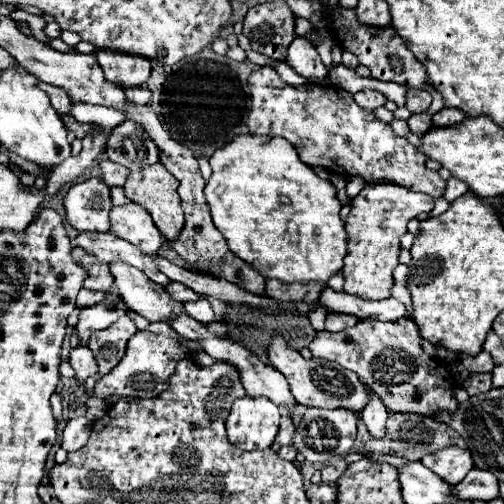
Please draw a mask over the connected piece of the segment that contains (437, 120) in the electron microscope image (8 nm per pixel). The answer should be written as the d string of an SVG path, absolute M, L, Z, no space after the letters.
M441 108L435 116L433 116L433 124L435 126L451 126L455 122L461 122L465 118L465 112L459 108Z

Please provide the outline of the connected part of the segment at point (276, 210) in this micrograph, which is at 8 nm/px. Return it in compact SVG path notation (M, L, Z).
M241 134L223 148L215 150L209 164L213 174L207 180L205 196L213 224L225 236L231 252L235 252L241 260L247 260L247 264L251 264L261 276L277 278L285 284L325 284L343 268L343 258L347 254L347 230L339 216L341 202L337 200L337 190L329 180L319 178L311 166L303 164L287 140Z

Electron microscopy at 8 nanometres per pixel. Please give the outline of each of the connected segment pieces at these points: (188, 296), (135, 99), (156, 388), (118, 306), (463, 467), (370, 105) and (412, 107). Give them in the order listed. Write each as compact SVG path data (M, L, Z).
M171 282L171 284L165 286L165 290L167 290L167 292L171 294L171 298L177 300L177 302L187 302L187 300L197 300L197 298L199 298L199 294L195 294L191 288L187 288L187 286L181 284L181 282Z
M143 86L143 88L127 88L125 94L131 96L131 104L135 104L135 106L145 106L145 104L149 102L151 90L149 90L147 86Z
M165 322L151 323L146 330L137 332L125 350L125 356L121 358L121 362L103 378L97 380L93 396L87 400L87 418L89 420L97 420L99 416L103 416L103 412L107 410L105 402L111 396L131 396L131 398L153 398L159 392L163 392L163 388L167 388L165 380L169 380L171 372L175 370L175 360L183 358L189 354L189 346L187 342L179 336L173 328L169 328Z
M111 292L111 296L107 298L107 302L85 308L85 310L79 314L79 322L77 322L77 326L75 326L75 332L79 334L79 342L85 346L87 340L89 340L89 336L91 336L95 330L111 326L119 316L125 314L125 310L127 310L127 308L125 308L123 300L119 300L119 294L117 294L117 292Z
M459 446L441 448L441 450L425 456L421 462L431 472L435 472L437 476L441 476L443 480L447 480L451 484L461 482L467 476L467 472L473 468L471 452L467 448L459 448Z
M361 90L355 94L355 102L367 110L375 110L379 106L385 106L387 98L381 94L381 92L375 92L375 90Z
M407 88L407 102L405 102L405 106L409 108L411 114L425 112L431 106L431 94L427 90Z

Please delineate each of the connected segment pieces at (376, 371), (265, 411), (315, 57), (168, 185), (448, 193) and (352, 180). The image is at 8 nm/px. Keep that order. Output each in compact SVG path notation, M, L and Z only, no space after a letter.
M411 318L395 322L359 320L353 328L343 332L317 332L309 350L315 358L339 362L359 374L363 384L371 386L383 400L389 412L415 412L421 416L435 416L439 412L457 412L459 402L453 394L457 384L447 364L439 358L431 358L421 348L417 326Z
M239 398L227 418L227 436L241 450L269 448L279 432L281 414L271 400Z
M295 36L295 40L289 44L289 48L287 48L287 64L297 74L307 78L309 82L323 80L327 76L327 68L323 66L315 46L303 36Z
M159 162L139 172L129 172L127 182L125 182L125 194L131 198L131 202L143 204L143 208L147 208L147 212L155 220L155 226L167 240L173 240L179 234L179 228L183 226L183 210L179 206L177 188L179 188L179 180L175 180L175 176Z
M449 178L449 180L447 180L447 186L445 186L445 192L443 192L443 198L445 198L447 202L453 202L453 200L459 198L461 194L465 194L467 190L469 190L467 184L463 184L461 180Z
M358 176L349 177L346 184L346 194L350 199L353 199L364 188L365 183L363 178Z

